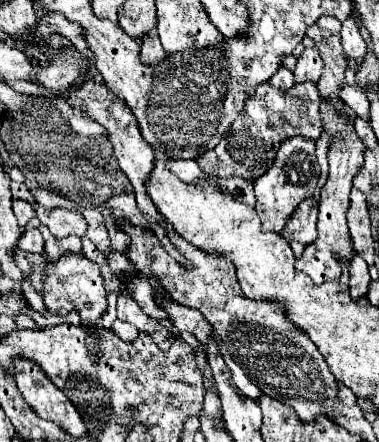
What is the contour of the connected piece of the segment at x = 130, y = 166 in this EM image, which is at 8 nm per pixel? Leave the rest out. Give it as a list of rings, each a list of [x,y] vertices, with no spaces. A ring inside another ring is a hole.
[[[93,80],[83,82],[83,84],[77,86],[75,90],[71,90],[71,92],[67,94],[65,100],[67,100],[69,106],[79,108],[79,110],[85,112],[89,118],[93,118],[95,122],[99,122],[101,126],[105,126],[105,128],[109,130],[109,140],[111,140],[111,144],[113,144],[113,148],[115,148],[115,158],[117,158],[121,170],[125,172],[125,176],[129,178],[129,182],[133,184],[139,212],[145,216],[149,228],[153,230],[153,234],[157,236],[157,240],[163,244],[165,252],[167,252],[173,260],[177,260],[185,270],[191,270],[193,264],[191,264],[191,262],[189,262],[189,260],[187,260],[187,258],[173,246],[173,242],[169,242],[167,228],[165,228],[167,220],[159,214],[157,206],[153,204],[153,200],[151,200],[149,194],[147,194],[147,186],[145,186],[145,182],[149,180],[151,170],[153,170],[153,166],[155,166],[155,154],[153,154],[153,148],[143,140],[143,136],[141,136],[141,132],[139,132],[139,124],[137,124],[137,120],[133,118],[133,112],[129,110],[129,106],[127,106],[119,96],[115,96],[111,90],[107,90],[105,82],[97,84],[97,82],[93,82]]]

